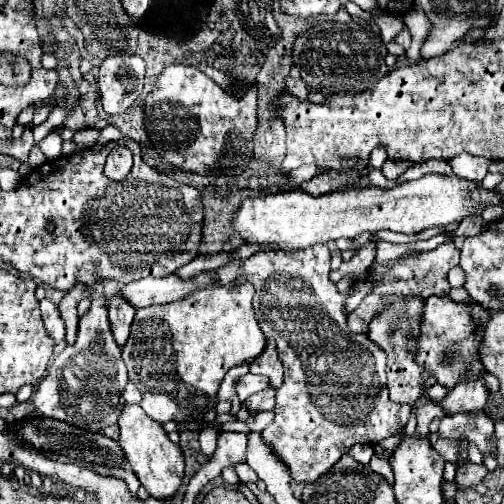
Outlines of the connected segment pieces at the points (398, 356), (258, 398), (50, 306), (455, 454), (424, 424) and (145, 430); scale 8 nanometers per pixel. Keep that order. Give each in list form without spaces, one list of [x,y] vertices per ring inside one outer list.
[[[398,296],[394,302],[384,306],[384,310],[380,314],[376,314],[372,318],[372,322],[368,324],[368,330],[366,330],[366,336],[374,344],[384,348],[384,352],[388,356],[386,388],[390,392],[390,400],[396,404],[414,406],[416,400],[422,398],[422,392],[426,392],[432,384],[436,384],[436,376],[432,376],[432,374],[428,374],[426,380],[422,378],[426,368],[424,368],[424,364],[416,362],[416,356],[414,356],[416,352],[410,352],[410,348],[408,348],[408,344],[412,344],[412,340],[418,340],[418,334],[422,328],[422,318],[424,318],[424,304],[426,304],[426,300],[420,296],[418,298],[416,296],[412,296],[412,298]]]
[[[266,388],[254,396],[250,396],[246,400],[246,406],[252,412],[262,412],[262,410],[274,410],[276,408],[276,390],[274,388]]]
[[[44,298],[40,302],[40,312],[42,312],[42,320],[44,320],[44,326],[46,326],[46,332],[54,340],[54,344],[64,342],[64,322],[60,318],[60,312],[58,312],[56,304],[50,302],[48,298]]]
[[[438,436],[432,440],[432,448],[436,452],[440,452],[440,456],[444,456],[448,462],[456,462],[460,458],[460,444],[458,440],[438,440]]]
[[[426,402],[418,408],[418,426],[416,426],[416,432],[422,434],[422,436],[428,436],[428,424],[432,422],[432,418],[444,418],[446,410],[436,406],[434,402]]]
[[[138,404],[126,406],[120,412],[118,426],[120,426],[120,446],[126,454],[132,470],[140,478],[142,486],[154,498],[164,498],[164,500],[170,498],[178,490],[180,480],[184,476],[184,456],[182,456],[180,446],[174,444],[168,438],[162,424],[154,422]]]

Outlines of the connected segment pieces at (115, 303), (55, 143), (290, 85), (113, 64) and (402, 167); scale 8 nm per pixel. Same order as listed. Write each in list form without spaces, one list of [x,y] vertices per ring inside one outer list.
[[[114,296],[108,304],[108,318],[110,318],[110,326],[112,326],[112,336],[120,348],[124,348],[124,344],[128,340],[134,312],[136,310],[132,306],[128,306],[128,302],[124,302],[120,296]]]
[[[50,132],[42,142],[40,142],[42,152],[46,154],[46,158],[58,158],[62,154],[62,138],[56,132]]]
[[[286,78],[286,90],[292,94],[292,96],[296,96],[298,100],[308,100],[308,88],[306,88],[306,84],[302,82],[302,80],[294,80],[294,78]]]
[[[138,56],[108,58],[98,68],[98,92],[108,116],[124,114],[142,94],[144,62]]]
[[[388,160],[384,166],[382,166],[382,172],[384,172],[384,176],[388,178],[388,180],[394,180],[394,178],[398,178],[400,174],[404,174],[410,166],[414,166],[414,162],[410,162],[410,160]]]

